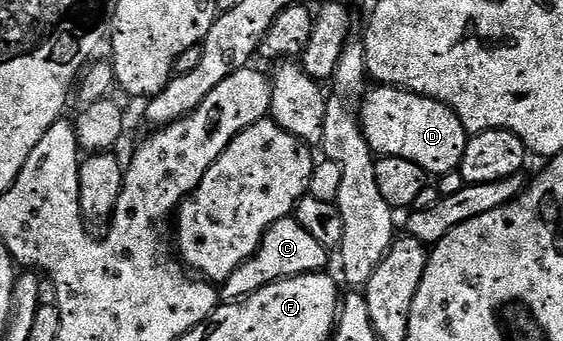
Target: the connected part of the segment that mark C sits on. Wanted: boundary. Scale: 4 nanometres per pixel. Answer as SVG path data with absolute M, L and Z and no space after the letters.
M294 217L282 218L274 222L269 229L263 233L263 239L249 260L245 260L230 276L223 279L221 283L221 294L227 300L242 300L265 288L270 282L276 282L282 278L292 278L302 274L314 274L323 272L327 267L328 247L317 244L309 232L305 232Z

